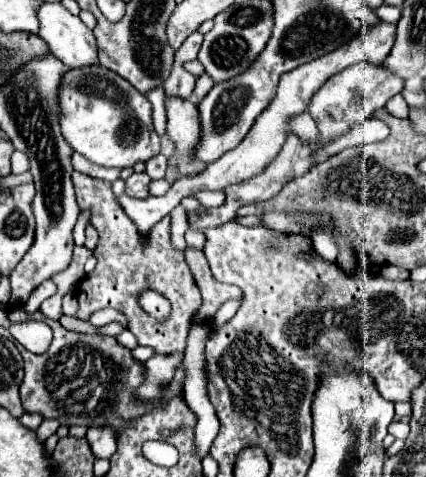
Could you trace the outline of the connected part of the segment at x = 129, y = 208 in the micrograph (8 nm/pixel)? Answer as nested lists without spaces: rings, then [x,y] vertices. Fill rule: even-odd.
[[[172,188],[160,198],[136,200],[126,194],[118,196],[120,206],[128,214],[128,218],[132,218],[132,222],[136,224],[136,228],[140,230],[140,236],[148,236],[152,226],[160,222],[166,214],[170,214],[174,206],[178,206],[178,200],[180,200],[180,194],[172,194]]]

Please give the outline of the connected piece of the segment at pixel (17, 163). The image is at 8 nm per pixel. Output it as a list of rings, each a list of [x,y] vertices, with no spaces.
[[[14,152],[12,154],[12,174],[22,174],[30,168],[30,162],[28,162],[28,156],[24,152]]]

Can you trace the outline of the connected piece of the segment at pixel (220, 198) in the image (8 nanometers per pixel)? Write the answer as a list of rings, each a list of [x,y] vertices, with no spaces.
[[[198,192],[196,198],[204,204],[204,206],[220,206],[224,202],[224,194],[212,194],[212,192]]]

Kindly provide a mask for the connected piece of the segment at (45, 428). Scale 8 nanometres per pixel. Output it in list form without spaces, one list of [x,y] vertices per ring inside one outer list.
[[[44,420],[44,422],[40,424],[40,428],[36,430],[38,440],[40,440],[40,442],[46,442],[46,438],[52,436],[52,434],[58,430],[58,426],[60,426],[60,424],[58,424],[56,420]]]

